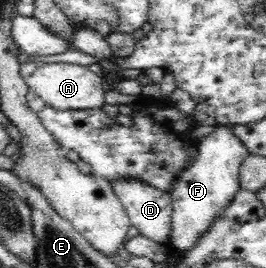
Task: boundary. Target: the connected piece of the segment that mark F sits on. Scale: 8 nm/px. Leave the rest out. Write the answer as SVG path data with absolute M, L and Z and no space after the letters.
M215 125L214 130L199 140L196 147L197 154L191 166L183 171L170 192L173 204L168 246L179 251L192 250L211 222L231 204L241 188L239 168L250 155L246 146L235 136L234 130L225 125Z

